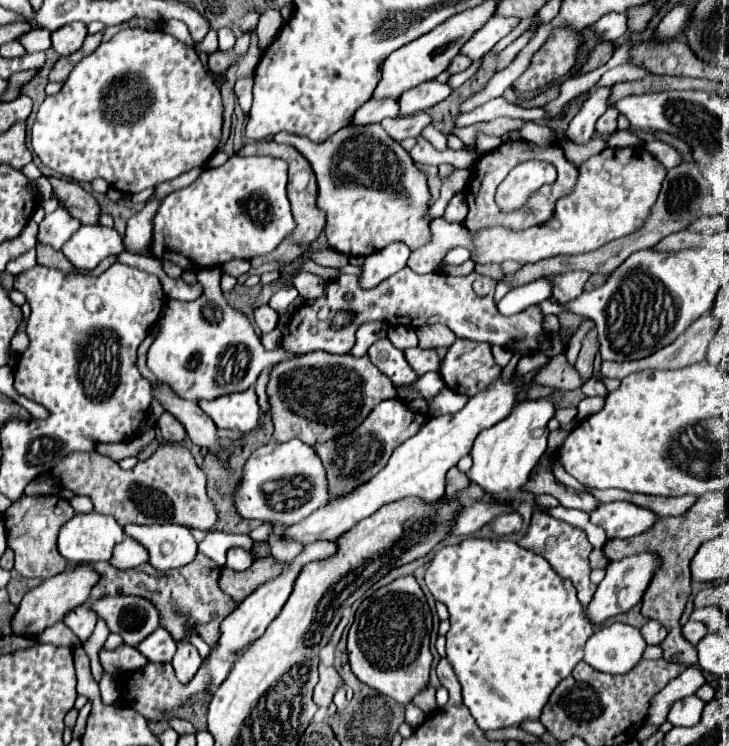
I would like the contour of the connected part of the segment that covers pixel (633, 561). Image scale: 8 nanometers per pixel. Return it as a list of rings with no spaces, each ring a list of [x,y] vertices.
[[[641,552],[641,554],[633,554],[629,558],[623,558],[623,560],[617,560],[617,562],[611,562],[607,566],[607,574],[605,578],[601,580],[589,608],[587,608],[587,616],[593,624],[599,624],[603,620],[607,620],[609,616],[617,616],[621,612],[627,612],[631,610],[645,594],[651,578],[655,576],[657,568],[661,564],[661,558],[653,552]]]

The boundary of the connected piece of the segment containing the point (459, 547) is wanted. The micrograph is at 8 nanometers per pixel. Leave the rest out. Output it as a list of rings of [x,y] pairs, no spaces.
[[[469,538],[459,544],[441,548],[425,572],[425,584],[431,590],[433,598],[437,602],[443,602],[449,610],[451,630],[447,632],[447,660],[461,684],[463,704],[469,708],[477,726],[481,730],[497,730],[497,728],[507,728],[507,726],[519,726],[523,720],[537,720],[541,716],[541,710],[543,710],[545,702],[549,700],[549,694],[553,692],[553,688],[561,680],[565,680],[573,672],[573,668],[583,660],[583,646],[585,646],[587,638],[593,634],[593,624],[587,620],[587,616],[577,600],[575,586],[569,580],[559,578],[557,572],[549,566],[549,562],[543,556],[537,556],[535,552],[525,550],[509,540],[485,540],[485,538]]]

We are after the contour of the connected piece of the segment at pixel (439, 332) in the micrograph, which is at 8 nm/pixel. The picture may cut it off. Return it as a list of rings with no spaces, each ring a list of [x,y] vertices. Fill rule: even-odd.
[[[433,324],[416,328],[421,348],[449,348],[457,336],[443,324]]]

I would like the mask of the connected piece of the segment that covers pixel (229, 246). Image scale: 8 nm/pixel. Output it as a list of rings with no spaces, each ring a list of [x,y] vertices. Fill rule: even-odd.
[[[231,156],[219,168],[207,168],[193,184],[169,194],[153,218],[151,254],[159,260],[167,258],[183,270],[199,270],[223,266],[229,260],[251,260],[259,254],[269,254],[295,228],[287,200],[287,170],[285,162],[273,156]]]

